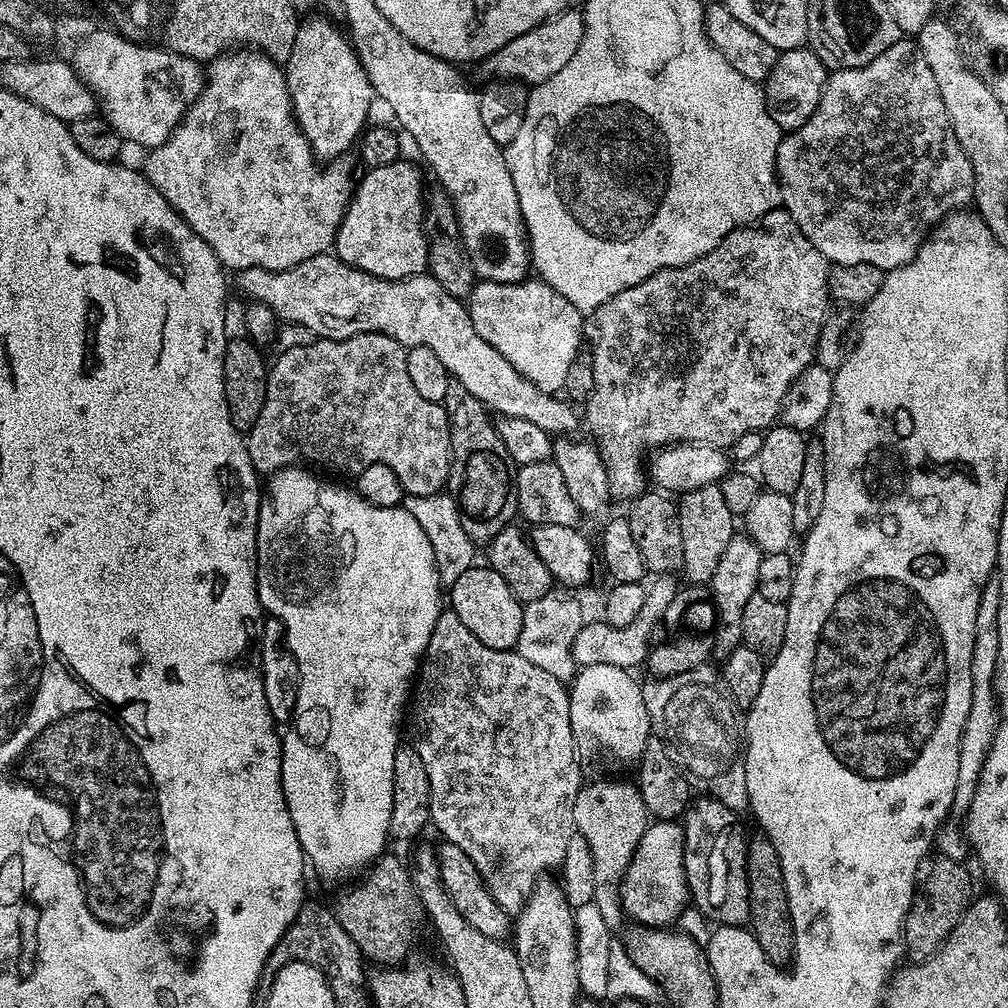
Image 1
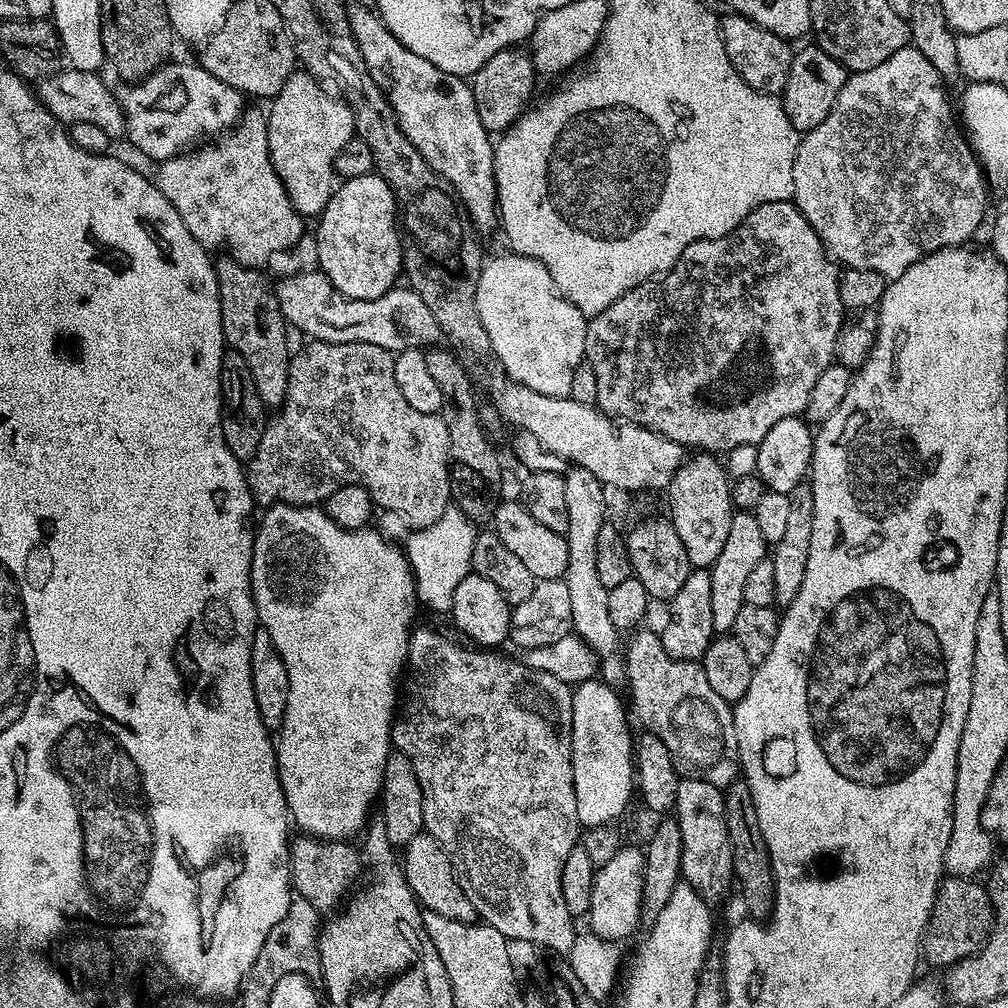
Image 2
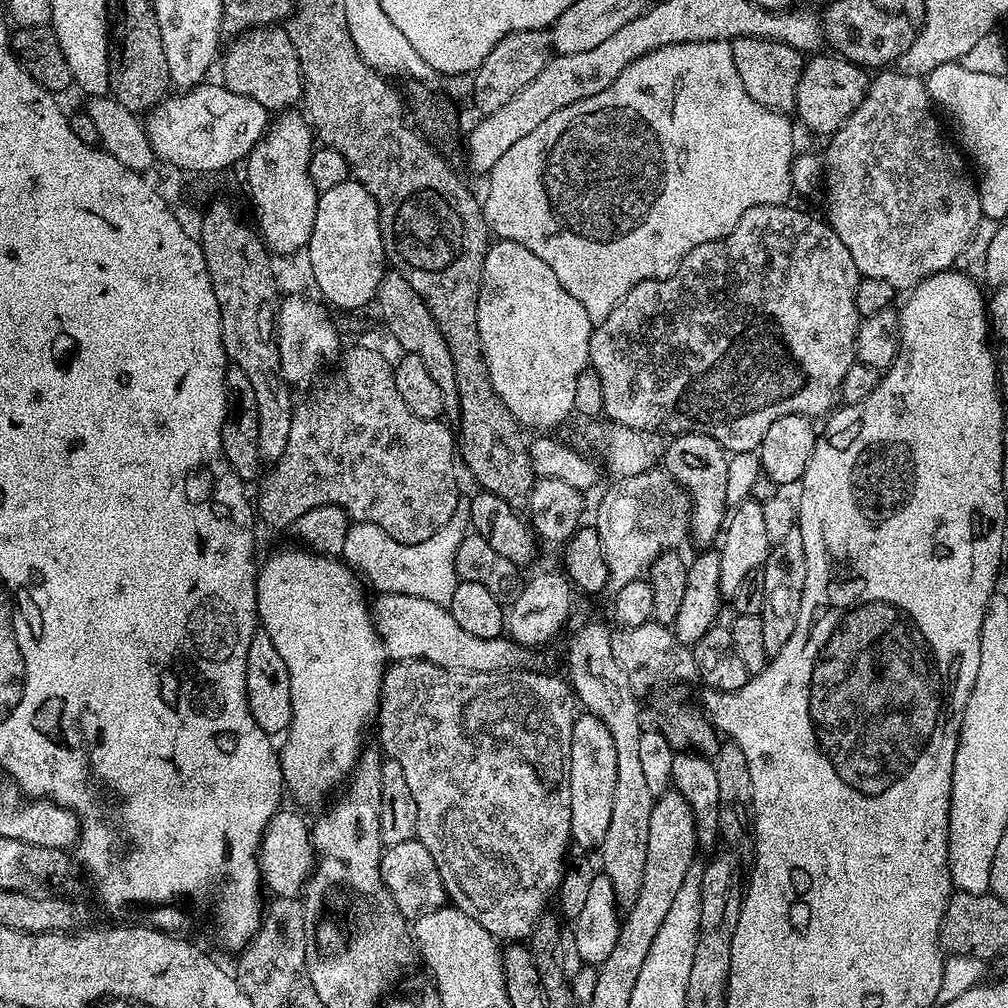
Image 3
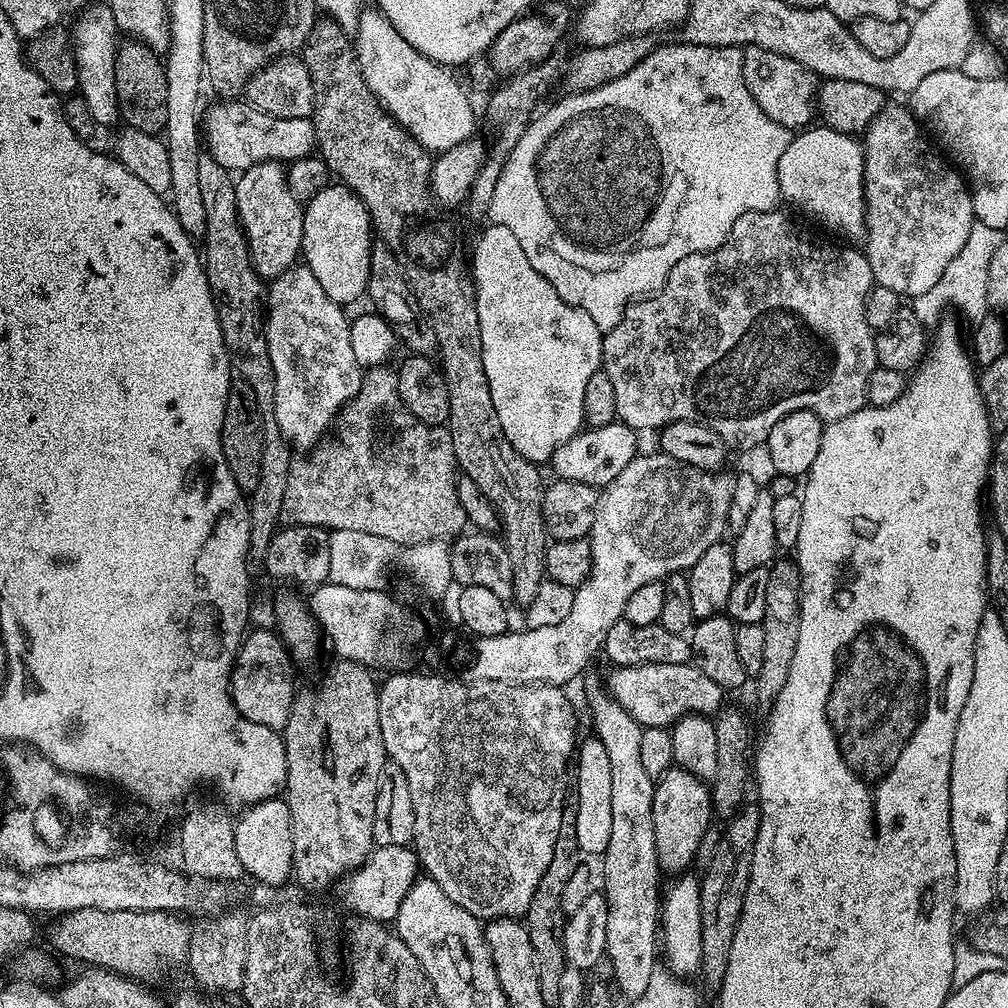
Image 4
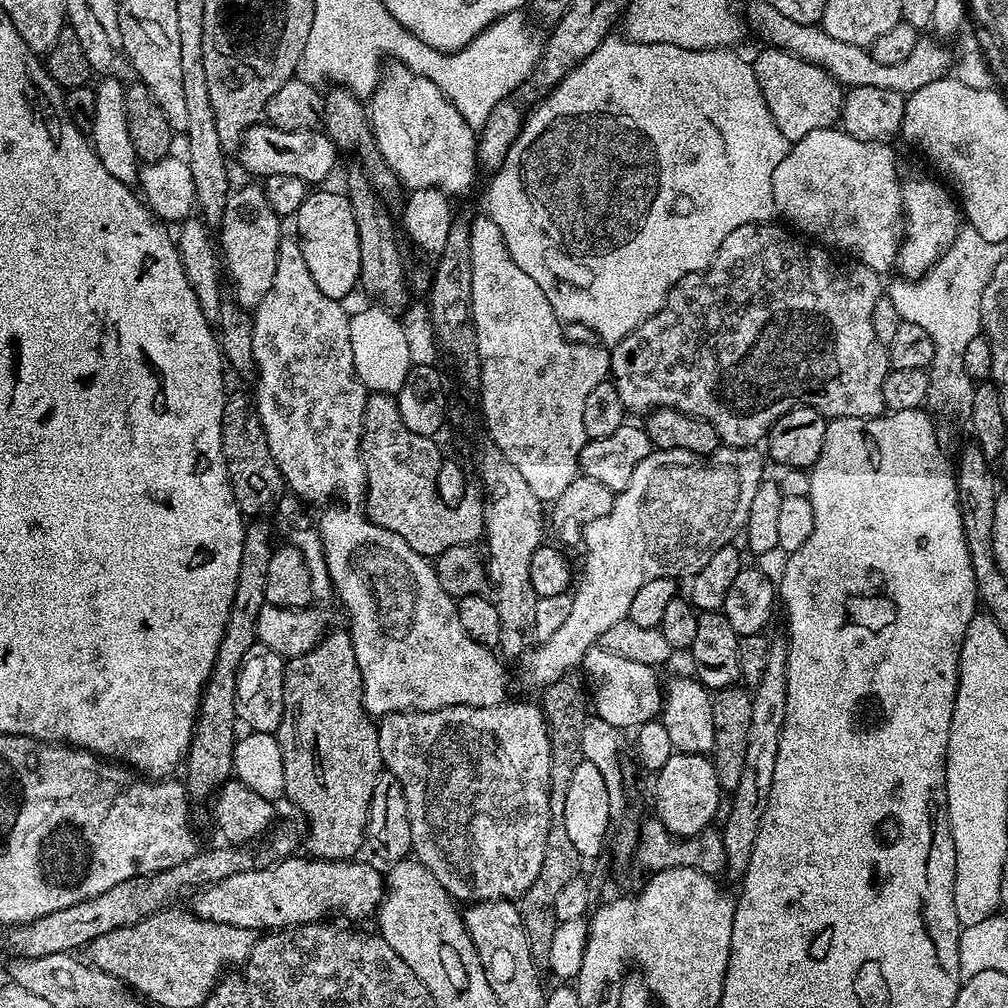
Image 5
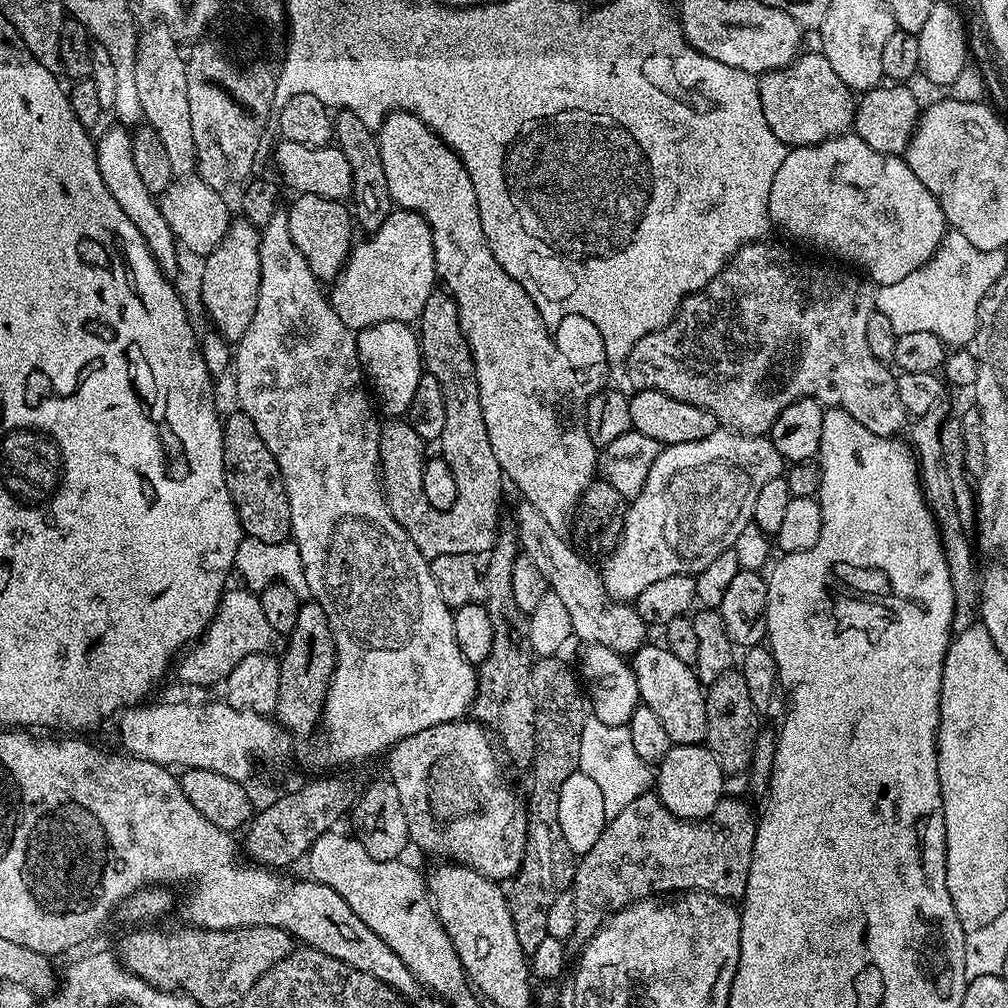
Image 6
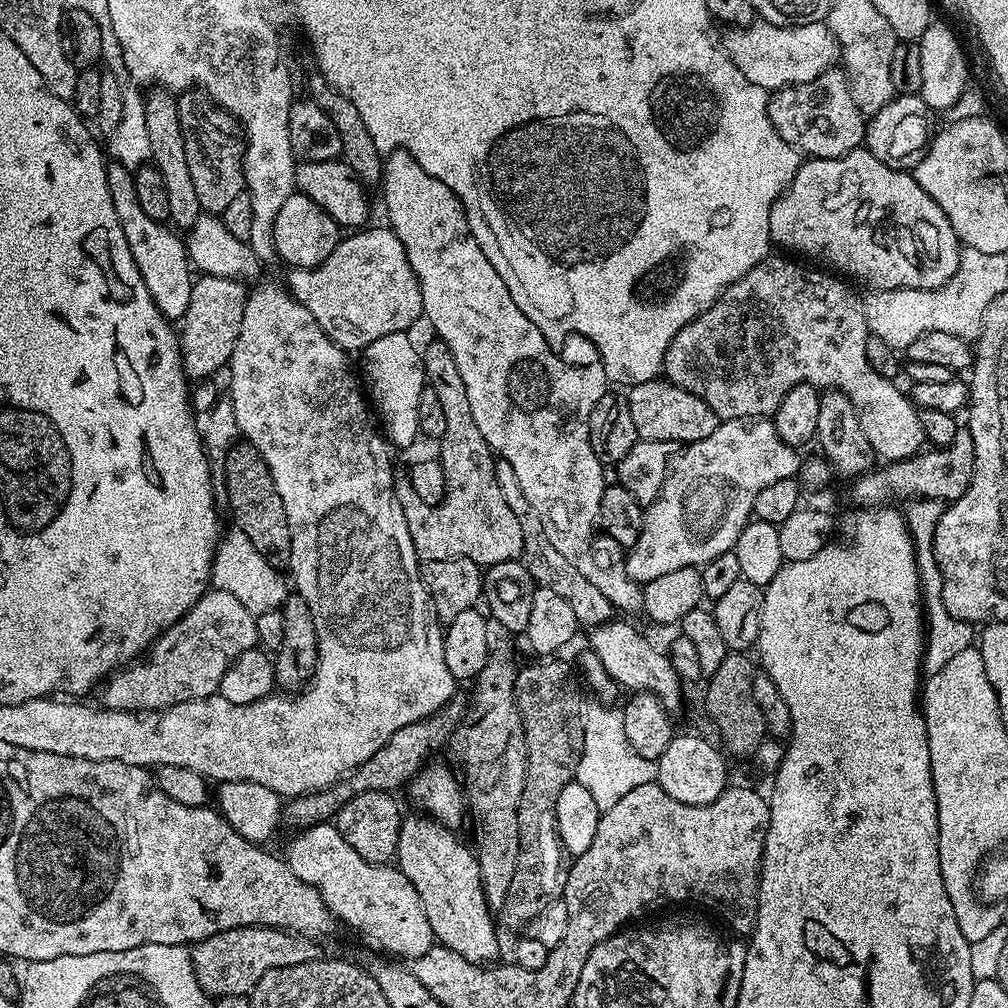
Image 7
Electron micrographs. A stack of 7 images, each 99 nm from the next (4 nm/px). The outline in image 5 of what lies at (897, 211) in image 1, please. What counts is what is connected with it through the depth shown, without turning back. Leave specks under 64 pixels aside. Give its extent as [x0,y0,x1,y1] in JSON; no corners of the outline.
[896,176,962,280]

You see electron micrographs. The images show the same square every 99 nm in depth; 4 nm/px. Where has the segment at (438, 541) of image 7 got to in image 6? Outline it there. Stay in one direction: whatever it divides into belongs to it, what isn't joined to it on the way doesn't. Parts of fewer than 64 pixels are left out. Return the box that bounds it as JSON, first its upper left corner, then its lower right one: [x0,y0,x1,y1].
[380,290,506,557]

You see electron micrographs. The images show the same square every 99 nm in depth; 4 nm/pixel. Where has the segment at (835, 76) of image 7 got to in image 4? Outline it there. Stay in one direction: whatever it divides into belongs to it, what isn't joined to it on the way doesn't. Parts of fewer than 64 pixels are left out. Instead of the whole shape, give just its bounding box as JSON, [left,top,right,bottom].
[742,46,818,130]

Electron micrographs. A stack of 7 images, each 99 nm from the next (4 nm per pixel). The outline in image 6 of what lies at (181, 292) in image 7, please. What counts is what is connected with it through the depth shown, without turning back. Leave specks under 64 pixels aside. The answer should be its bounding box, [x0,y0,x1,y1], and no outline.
[93,124,180,276]

